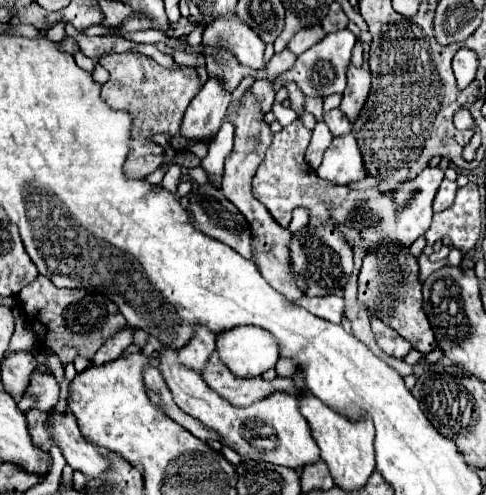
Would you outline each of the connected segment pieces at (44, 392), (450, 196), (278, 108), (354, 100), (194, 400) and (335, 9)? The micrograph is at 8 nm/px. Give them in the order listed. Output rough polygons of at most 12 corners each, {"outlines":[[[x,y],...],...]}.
{"outlines":[[[32,372],[30,386],[18,408],[52,412],[58,382],[52,374]],[[442,180],[433,211],[446,210],[456,196],[458,184]],[[274,102],[272,112],[282,126],[298,118],[290,106]],[[350,66],[340,110],[350,122],[370,94],[370,70]],[[164,348],[174,402],[246,460],[320,460],[290,394],[232,406]],[[338,2],[330,4],[322,20],[324,32],[348,26],[348,18]]]}

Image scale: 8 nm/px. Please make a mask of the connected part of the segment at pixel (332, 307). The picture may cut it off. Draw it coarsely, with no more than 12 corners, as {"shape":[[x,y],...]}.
{"shape":[[304,296],[294,304],[340,324],[344,298]]}

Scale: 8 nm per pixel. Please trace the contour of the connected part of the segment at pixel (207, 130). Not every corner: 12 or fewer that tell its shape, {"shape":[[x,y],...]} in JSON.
{"shape":[[210,76],[190,102],[182,136],[206,138],[220,128],[232,96]]}

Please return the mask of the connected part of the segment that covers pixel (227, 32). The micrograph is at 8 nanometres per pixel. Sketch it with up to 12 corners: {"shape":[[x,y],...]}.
{"shape":[[238,16],[208,24],[204,44],[266,68],[264,42]]}

